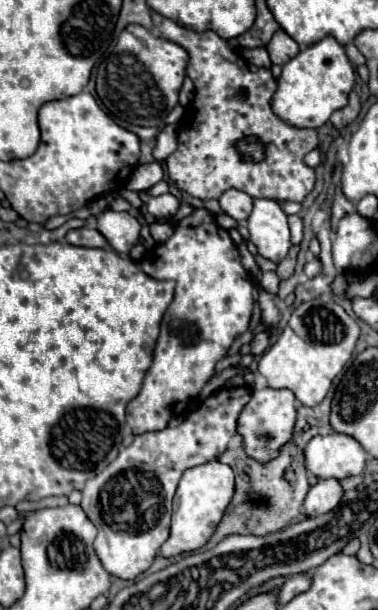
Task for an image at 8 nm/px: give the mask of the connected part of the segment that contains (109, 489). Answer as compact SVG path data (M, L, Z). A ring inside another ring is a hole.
M247 386L217 390L179 426L135 436L131 446L123 448L99 476L85 484L81 508L97 526L93 548L109 574L133 580L153 564L161 544L169 538L171 500L181 474L227 450L229 440L237 434L237 418L249 398L251 390Z

